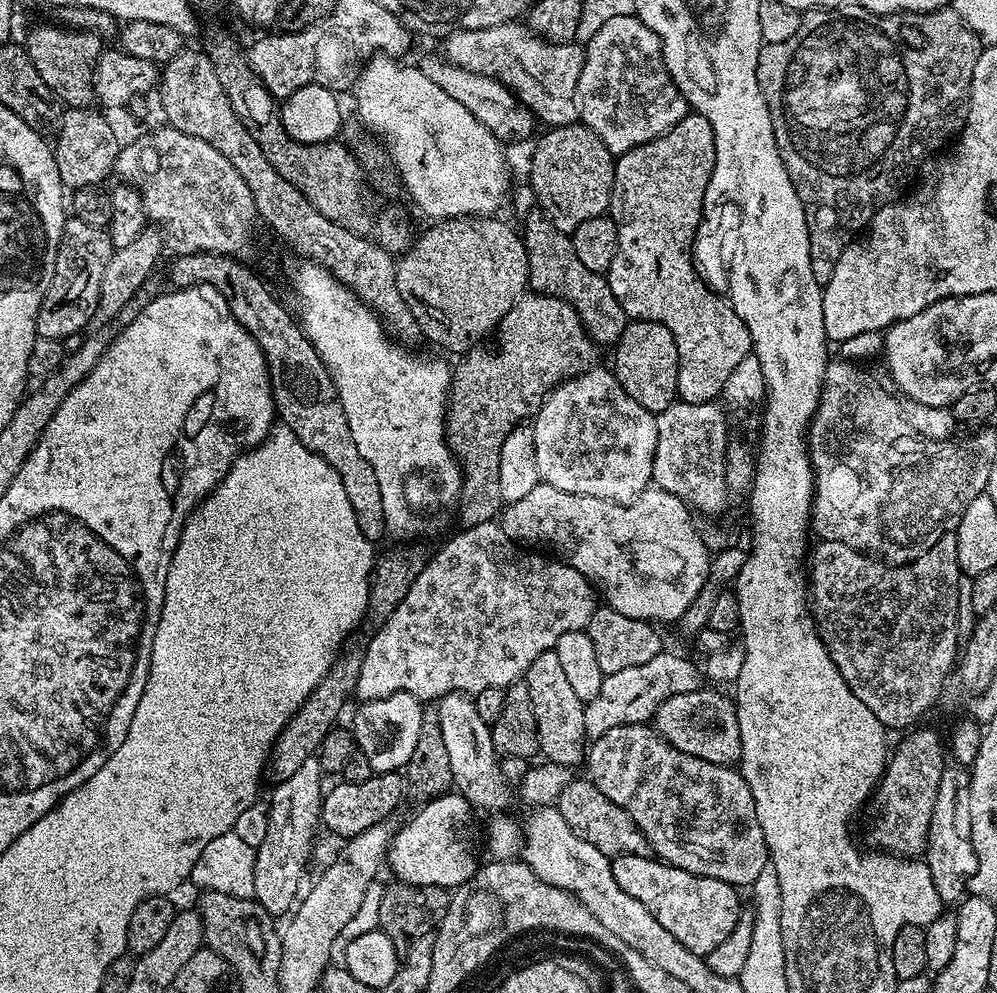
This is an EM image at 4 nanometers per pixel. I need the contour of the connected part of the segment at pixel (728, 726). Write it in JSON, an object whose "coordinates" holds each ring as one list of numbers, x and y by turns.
{"coordinates":[[701,686,694,692,674,694,674,698,668,698,662,702,662,706,658,706,654,717,656,732,666,742,694,758,715,764,735,765,742,750,736,701,731,695,723,696,720,692,723,691,712,686]]}

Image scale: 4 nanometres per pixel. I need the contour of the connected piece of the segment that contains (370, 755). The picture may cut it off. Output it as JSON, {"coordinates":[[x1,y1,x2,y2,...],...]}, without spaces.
{"coordinates":[[399,692,381,700,369,700,359,707,350,728,355,735,355,747,366,756,373,773,403,769,410,762,410,754,414,754,414,746,418,746,418,734,426,719,426,712,420,709,421,701]]}

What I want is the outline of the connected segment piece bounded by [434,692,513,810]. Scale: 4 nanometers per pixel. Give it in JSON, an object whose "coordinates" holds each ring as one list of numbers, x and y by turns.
{"coordinates":[[462,692,446,694,435,705,434,714,442,730,442,742,446,742,446,754,450,754,450,770,455,791,466,797,473,809,506,809,504,807,507,806,513,789,500,769,501,757,492,741,492,729,486,722,482,722,482,717,473,704,473,697]]}

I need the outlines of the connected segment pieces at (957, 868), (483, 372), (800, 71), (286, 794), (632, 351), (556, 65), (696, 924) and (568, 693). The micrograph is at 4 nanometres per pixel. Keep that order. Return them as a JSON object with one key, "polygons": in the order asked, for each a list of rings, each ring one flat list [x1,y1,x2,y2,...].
{"polygons":[[[960,766,945,767,938,783,937,797,934,801,934,814,930,814,930,830,928,831,928,847,924,850,922,857,924,863,930,866,930,878,934,882,934,890,938,890,941,905,959,905,968,892,968,879,976,873,976,855,974,846,965,829,962,827,962,820,956,817,956,807,961,807,962,793,967,789,969,773]],[[525,294,502,317,487,343,465,352,461,364,451,369,446,441,463,472,458,518,464,528,495,521,502,511,500,451,510,430,535,417,544,399,566,378,588,371,596,351,596,341,565,300]],[[855,2,845,3,838,8,811,9,801,15,798,31,791,38,786,38,786,42,764,44,761,47,758,54,758,82,770,110,778,154,782,154,788,177,804,207,804,217,808,223,810,270,814,270,814,278,821,286,830,282,830,274,834,274,838,258,875,220,877,212,897,203,905,195,917,169,933,154,939,153,939,148,963,128,974,62,978,62,981,47,981,39,964,24,963,18,951,6,933,12,898,12,895,16,876,16,859,8]],[[313,758,302,762,302,766,298,766,298,770,290,774,290,778,279,781,273,787,276,789,273,790,272,800,270,799,268,804,270,826,262,846,255,848,253,897,274,918,291,913,301,895,300,879,304,876,304,866,312,850,312,834,316,830,316,824,318,828,318,823,321,821,320,778,322,778,320,763]],[[633,319,622,330,622,338,614,346,616,365,614,371,616,381,650,413,666,410,666,406,677,403,678,370,680,369,680,355,678,346,674,342,674,334,666,330,653,320]],[[524,22,499,24,482,30,464,30,450,34,444,41,443,55,447,63,457,64,474,74,489,76,501,80,505,88,511,88,521,104,532,111,537,121,548,126,577,123,576,91,578,90,578,76,582,74,584,65,584,49,579,43,551,44,535,32,531,31]],[[651,855,613,856,612,873,614,882,630,894,630,898,638,898,651,912,694,954,707,957,714,946,719,946,730,930,734,930,734,922,738,922,738,914,742,907,742,901,735,887,718,878,706,878,695,876,693,872,687,872,681,868,675,868,673,864,666,864,659,858]],[[556,651,538,654,538,658,530,662,522,683,530,690,530,706,534,706,534,722,538,726,540,743,539,755,547,763,561,764,571,769,575,769,576,764,583,765,586,760,586,704,578,698,578,694,574,694]]]}

